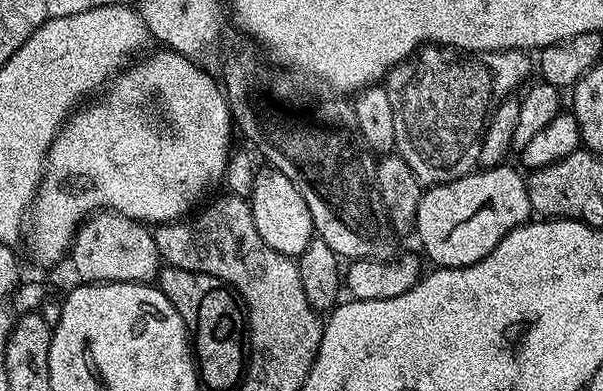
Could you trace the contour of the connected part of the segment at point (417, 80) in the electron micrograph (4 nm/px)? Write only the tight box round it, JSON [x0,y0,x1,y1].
[386,44,534,185]

